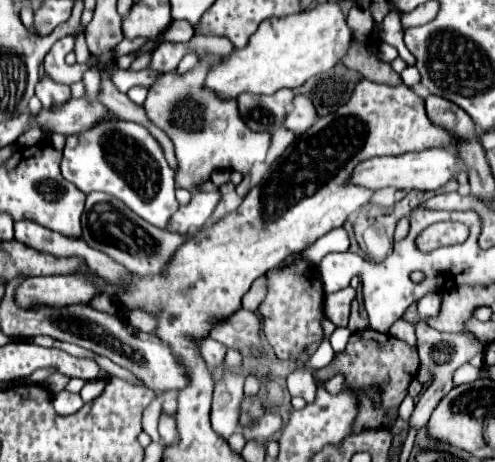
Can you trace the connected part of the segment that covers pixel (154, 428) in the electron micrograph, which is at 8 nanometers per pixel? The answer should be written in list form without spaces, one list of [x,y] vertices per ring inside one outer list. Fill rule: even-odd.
[[[156,394],[156,402],[152,402],[152,404],[148,406],[148,410],[144,410],[144,416],[142,416],[142,428],[144,428],[146,434],[150,434],[150,438],[152,438],[154,442],[160,442],[158,418],[160,418],[162,400],[164,400],[164,396],[162,396],[162,394]]]

